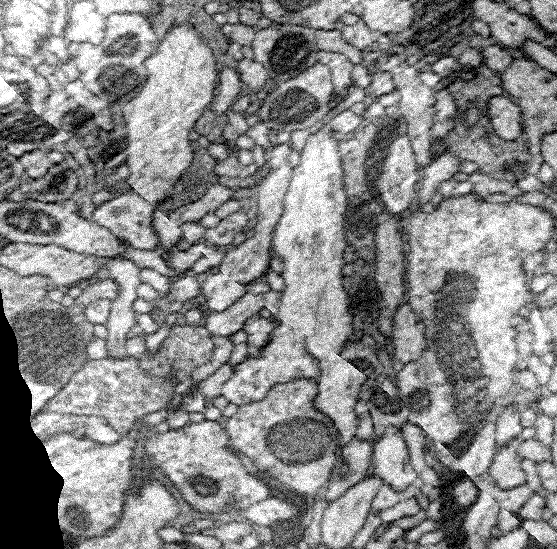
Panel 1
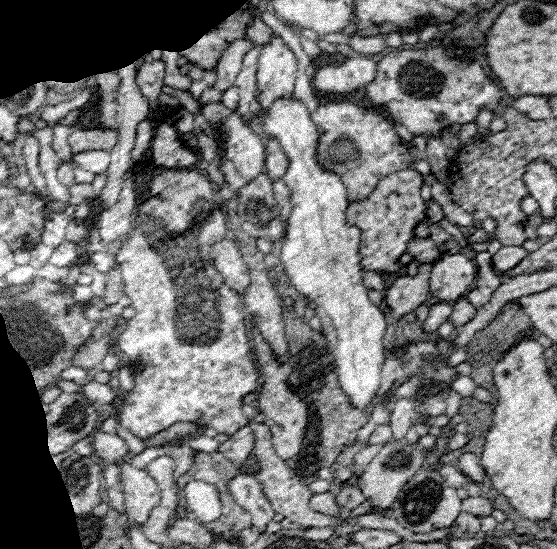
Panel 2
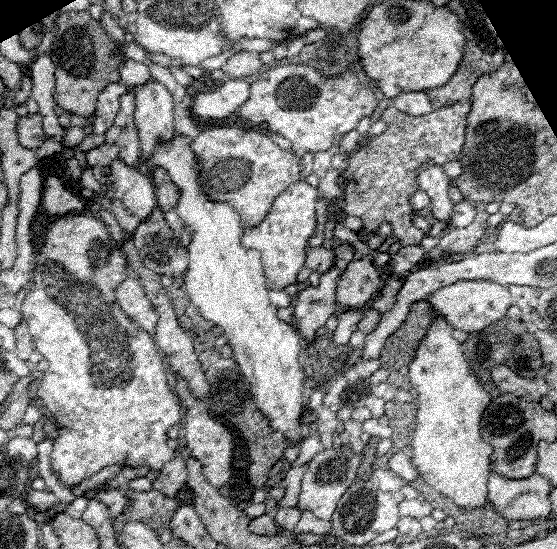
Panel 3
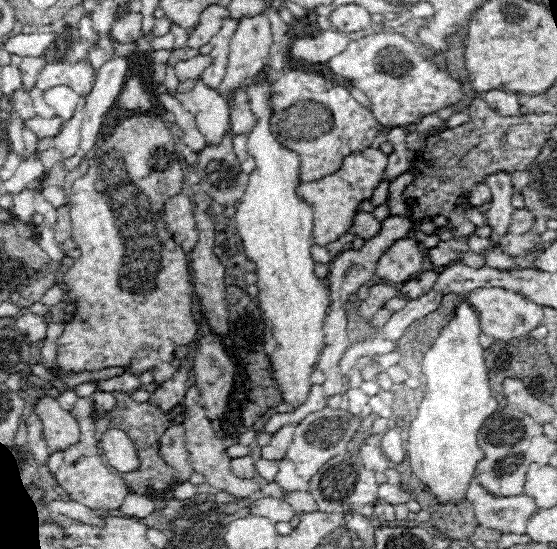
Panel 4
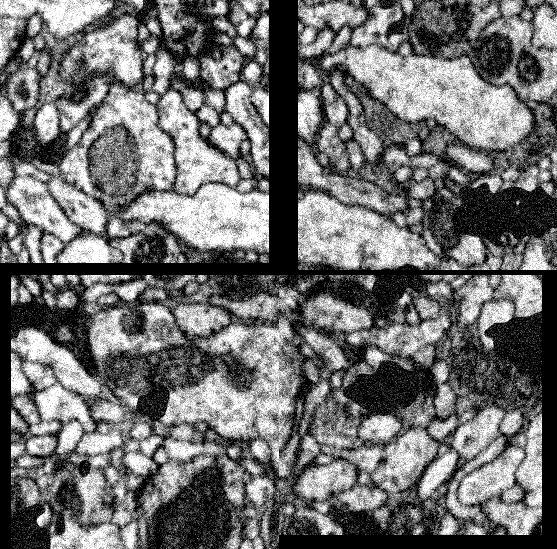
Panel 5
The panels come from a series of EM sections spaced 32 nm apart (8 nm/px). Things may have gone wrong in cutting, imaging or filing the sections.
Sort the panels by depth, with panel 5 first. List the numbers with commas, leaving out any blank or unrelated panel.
5, 1, 4, 3, 2

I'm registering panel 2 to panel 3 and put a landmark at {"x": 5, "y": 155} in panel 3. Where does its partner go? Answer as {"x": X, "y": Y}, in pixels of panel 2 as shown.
{"x": 122, "y": 98}

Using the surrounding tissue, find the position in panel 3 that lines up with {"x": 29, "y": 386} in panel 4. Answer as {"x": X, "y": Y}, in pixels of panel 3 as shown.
{"x": 36, "y": 505}

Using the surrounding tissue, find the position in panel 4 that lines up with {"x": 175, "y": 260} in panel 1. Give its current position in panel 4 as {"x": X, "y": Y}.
{"x": 454, "y": 282}

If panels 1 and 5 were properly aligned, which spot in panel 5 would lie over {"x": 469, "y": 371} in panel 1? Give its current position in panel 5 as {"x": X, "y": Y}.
{"x": 158, "y": 376}

